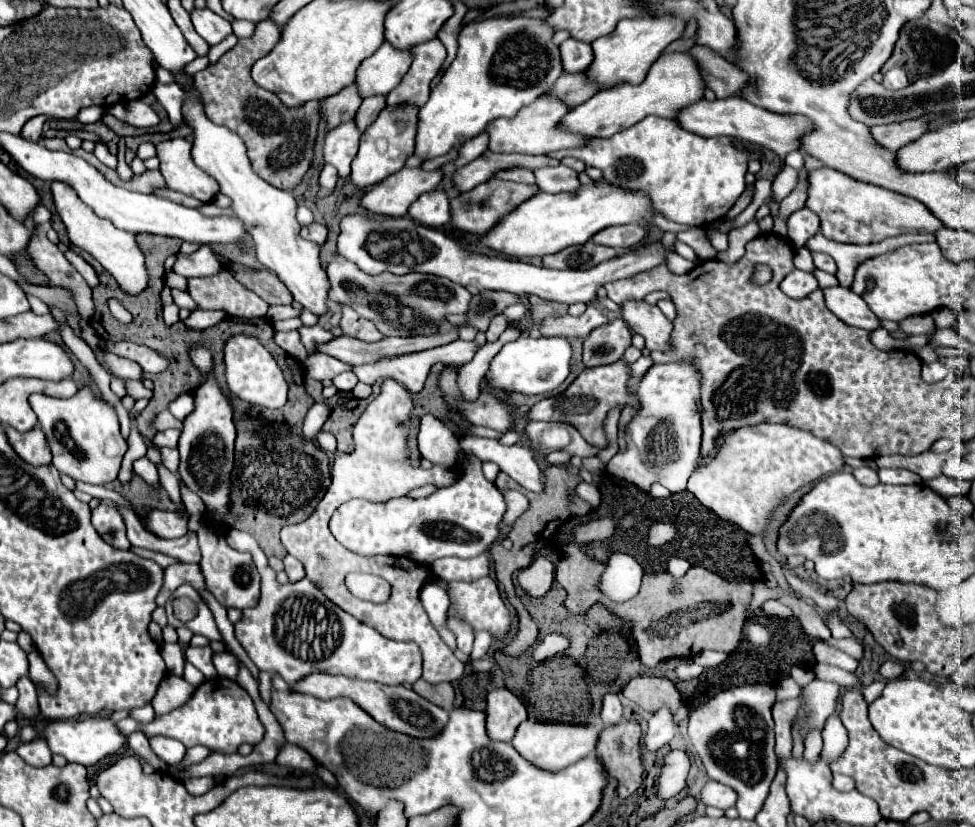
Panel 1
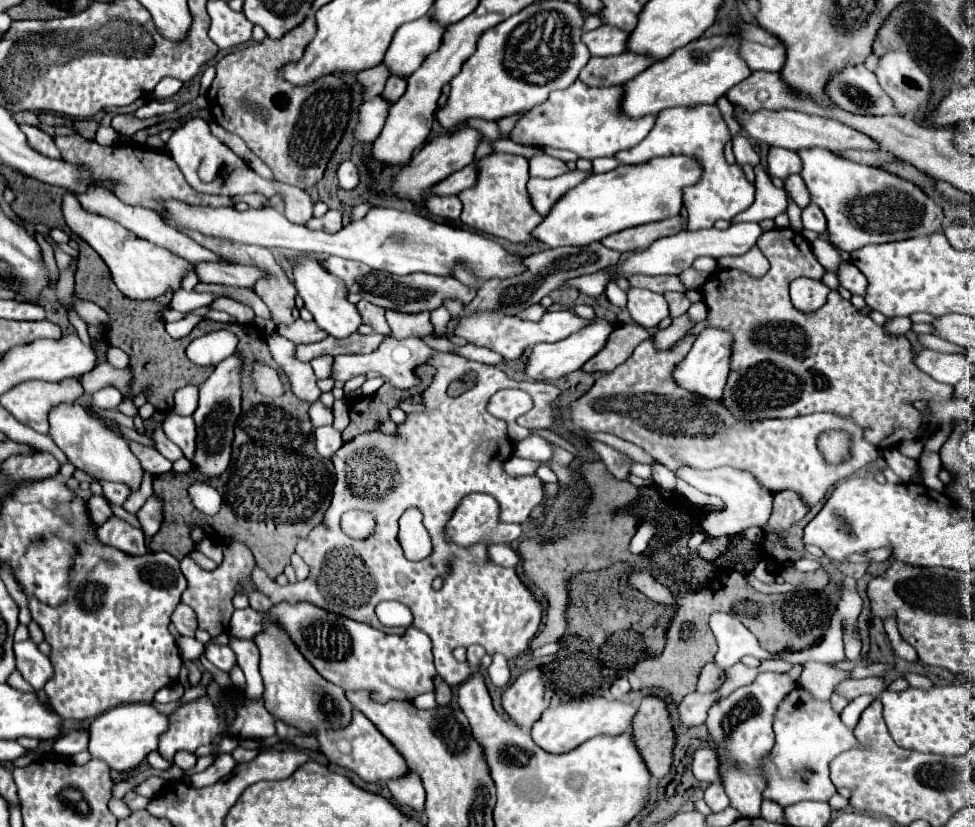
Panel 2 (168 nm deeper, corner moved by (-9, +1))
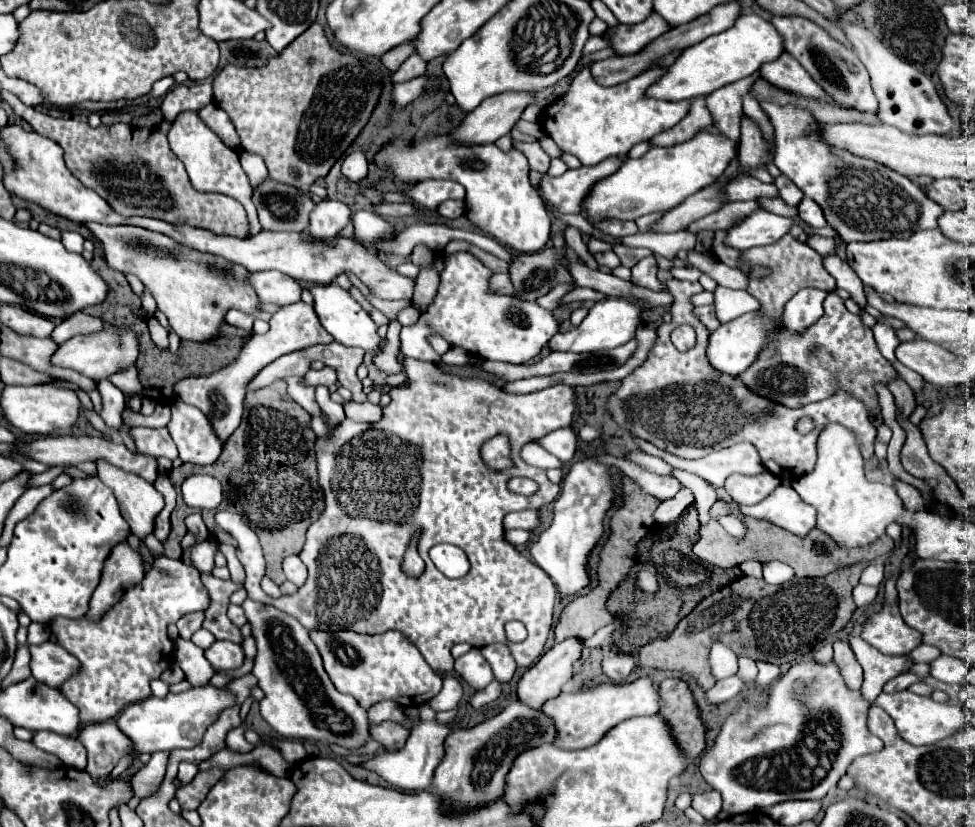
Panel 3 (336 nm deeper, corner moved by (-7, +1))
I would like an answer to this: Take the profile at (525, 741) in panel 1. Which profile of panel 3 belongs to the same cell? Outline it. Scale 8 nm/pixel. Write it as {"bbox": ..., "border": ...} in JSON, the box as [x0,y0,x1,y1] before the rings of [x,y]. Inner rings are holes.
{"bbox":[542,678,660,750],"border":[[[640,678],[630,684],[600,684],[588,692],[560,694],[542,706],[542,712],[554,722],[554,728],[558,730],[558,738],[554,738],[552,744],[566,750],[592,746],[616,724],[636,716],[652,716],[658,710],[660,710],[658,690],[656,686],[652,686],[648,678]]]}

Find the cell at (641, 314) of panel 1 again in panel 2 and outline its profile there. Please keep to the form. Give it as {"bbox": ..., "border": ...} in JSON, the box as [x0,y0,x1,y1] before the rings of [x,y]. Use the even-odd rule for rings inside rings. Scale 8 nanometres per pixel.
{"bbox":[628,288,668,328],"border":[[[628,288],[628,312],[636,324],[644,328],[654,328],[660,320],[668,316],[668,304],[662,294],[644,290],[644,288]]]}

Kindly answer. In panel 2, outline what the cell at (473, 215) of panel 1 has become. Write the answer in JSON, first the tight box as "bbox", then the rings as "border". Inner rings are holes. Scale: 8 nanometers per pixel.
{"bbox":[528,170,590,214],"border":[[[572,170],[566,174],[560,174],[556,178],[530,178],[528,180],[528,192],[530,192],[530,200],[536,208],[538,214],[548,214],[552,210],[552,206],[558,202],[558,198],[562,198],[568,190],[572,190],[574,186],[578,186],[580,182],[584,182],[590,172],[582,172],[582,170]]]}

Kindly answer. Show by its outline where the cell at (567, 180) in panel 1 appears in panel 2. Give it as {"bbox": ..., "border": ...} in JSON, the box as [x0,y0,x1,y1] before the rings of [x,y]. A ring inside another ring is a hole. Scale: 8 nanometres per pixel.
{"bbox":[528,154,568,178],"border":[[[536,154],[528,160],[528,164],[530,164],[530,176],[538,176],[538,178],[556,178],[558,174],[568,172],[562,160],[552,158],[548,154]]]}

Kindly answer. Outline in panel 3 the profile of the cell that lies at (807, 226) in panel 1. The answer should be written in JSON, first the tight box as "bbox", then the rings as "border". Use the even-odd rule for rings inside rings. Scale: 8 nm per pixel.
{"bbox":[798,198,826,228],"border":[[[804,198],[798,204],[798,214],[812,228],[824,228],[826,226],[826,218],[824,218],[820,206],[814,200],[810,200],[810,198]]]}

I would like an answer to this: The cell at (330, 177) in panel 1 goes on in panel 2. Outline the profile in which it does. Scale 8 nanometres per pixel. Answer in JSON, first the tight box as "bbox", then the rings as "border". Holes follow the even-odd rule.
{"bbox":[338,160,360,190],"border":[[[346,160],[338,166],[338,180],[340,180],[340,186],[344,190],[352,190],[360,184],[360,176],[358,176],[358,168],[352,160]]]}

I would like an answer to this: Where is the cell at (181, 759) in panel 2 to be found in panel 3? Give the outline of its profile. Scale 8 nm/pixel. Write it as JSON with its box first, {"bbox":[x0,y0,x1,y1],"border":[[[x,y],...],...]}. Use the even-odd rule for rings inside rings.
{"bbox":[178,762,198,784],"border":[[[180,762],[180,766],[178,766],[178,780],[182,784],[188,784],[196,774],[198,774],[198,766],[196,764],[192,764],[192,762]]]}

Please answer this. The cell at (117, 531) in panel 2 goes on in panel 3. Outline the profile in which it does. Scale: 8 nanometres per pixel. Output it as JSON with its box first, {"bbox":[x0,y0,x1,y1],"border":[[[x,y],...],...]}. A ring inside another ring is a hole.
{"bbox":[88,542,144,620],"border":[[[120,542],[112,546],[110,558],[106,558],[106,566],[102,568],[102,578],[98,588],[92,594],[88,618],[98,620],[112,604],[118,602],[120,594],[138,584],[144,576],[144,558],[140,550],[132,548],[128,542]]]}

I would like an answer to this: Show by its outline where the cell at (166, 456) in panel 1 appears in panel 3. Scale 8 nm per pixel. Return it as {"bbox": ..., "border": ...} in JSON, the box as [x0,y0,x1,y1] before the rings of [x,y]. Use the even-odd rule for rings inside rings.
{"bbox":[130,428,178,460],"border":[[[132,428],[130,430],[138,452],[142,454],[150,454],[150,456],[166,456],[170,460],[178,458],[178,450],[168,434],[166,428]]]}

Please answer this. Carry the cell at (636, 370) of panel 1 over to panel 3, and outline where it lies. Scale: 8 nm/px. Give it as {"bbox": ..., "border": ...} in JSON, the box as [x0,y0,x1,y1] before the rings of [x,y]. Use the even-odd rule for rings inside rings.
{"bbox":[714,286,760,324],"border":[[[718,286],[714,290],[714,306],[716,306],[716,318],[720,320],[720,324],[724,324],[746,312],[758,310],[760,302],[754,296],[750,296],[746,290],[730,290]]]}

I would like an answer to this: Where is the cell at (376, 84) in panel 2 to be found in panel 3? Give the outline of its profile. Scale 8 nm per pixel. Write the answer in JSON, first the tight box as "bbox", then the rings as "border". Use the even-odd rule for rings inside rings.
{"bbox":[382,42,414,72],"border":[[[406,42],[406,44],[400,44],[400,46],[392,48],[390,52],[386,52],[386,54],[382,56],[382,64],[384,64],[390,72],[396,72],[396,70],[400,68],[400,64],[402,64],[410,54],[414,54],[414,50],[408,46],[408,42]]]}

